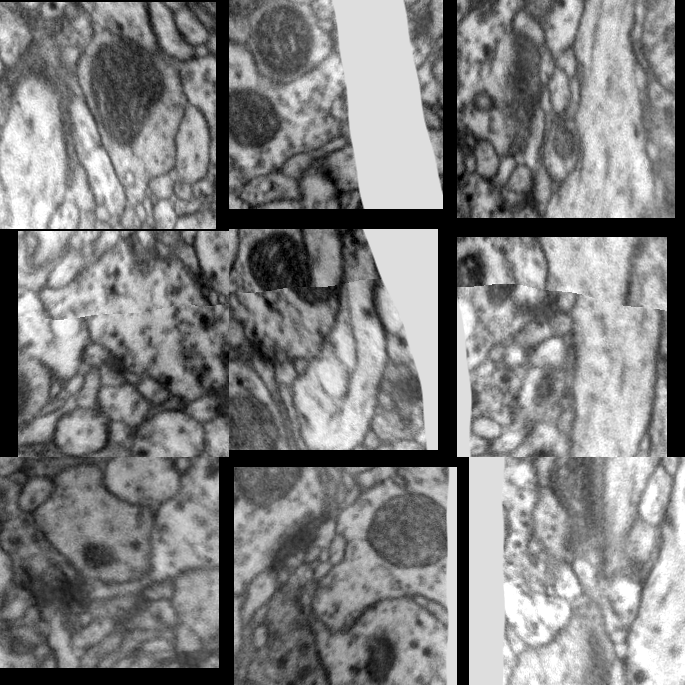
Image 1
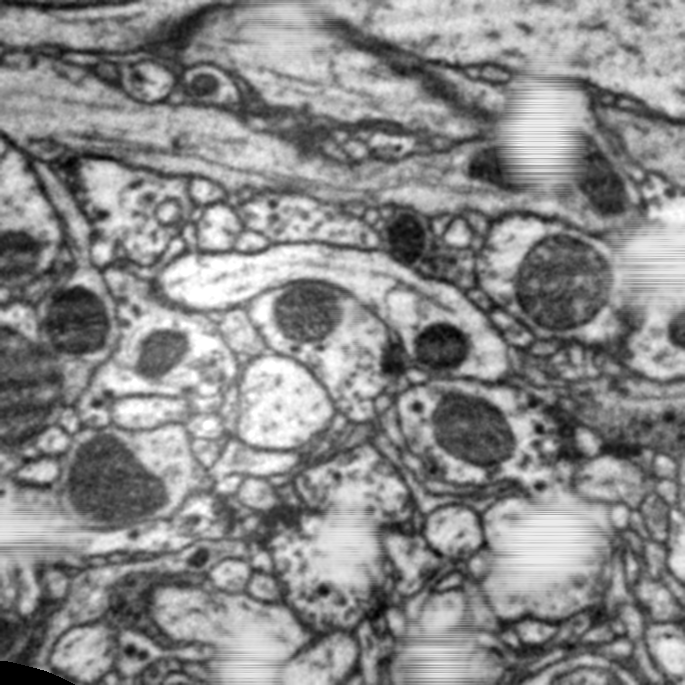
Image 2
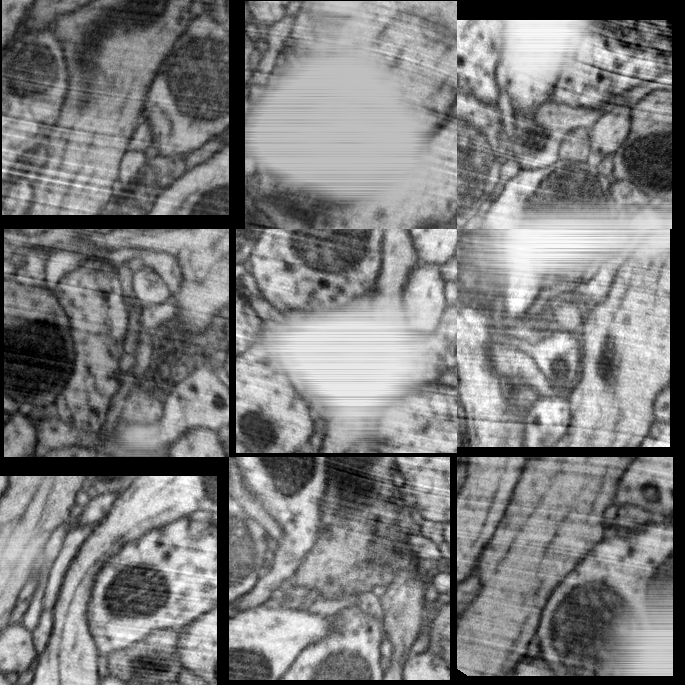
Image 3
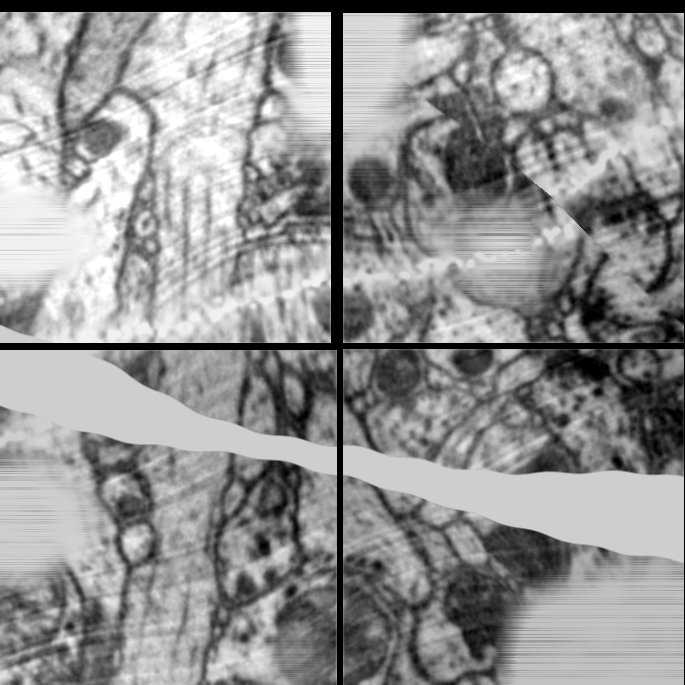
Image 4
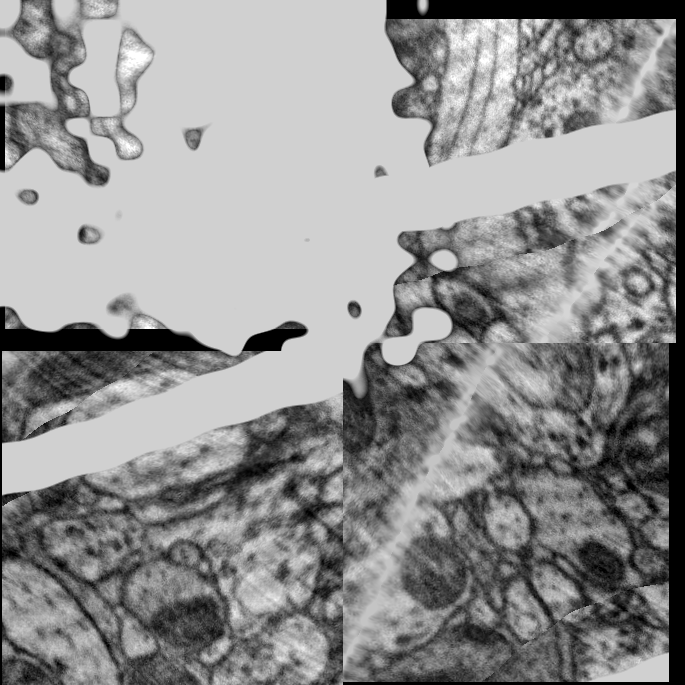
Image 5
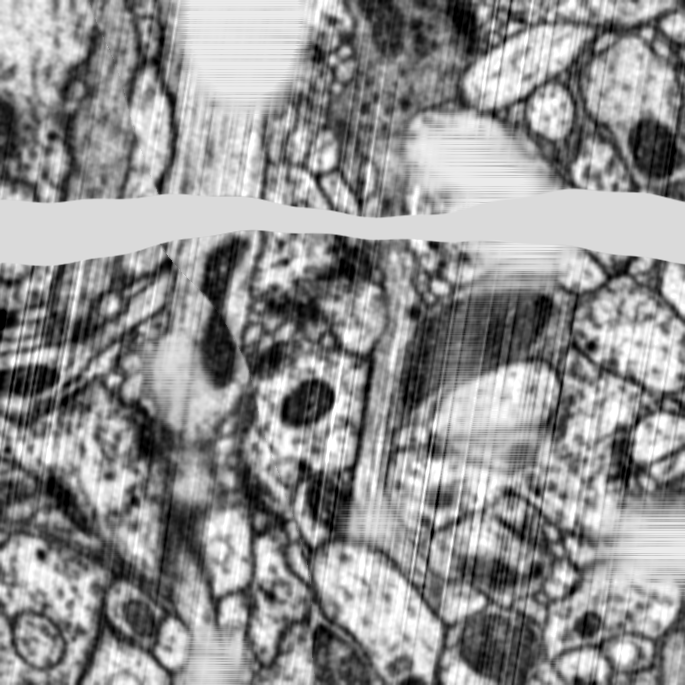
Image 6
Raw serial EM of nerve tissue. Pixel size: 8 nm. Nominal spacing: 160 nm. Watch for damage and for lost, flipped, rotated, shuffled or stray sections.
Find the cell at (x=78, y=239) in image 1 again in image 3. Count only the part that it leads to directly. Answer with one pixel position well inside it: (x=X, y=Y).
(x=148, y=287)

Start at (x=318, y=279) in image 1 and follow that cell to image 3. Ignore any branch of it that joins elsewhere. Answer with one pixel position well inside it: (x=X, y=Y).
(x=214, y=208)

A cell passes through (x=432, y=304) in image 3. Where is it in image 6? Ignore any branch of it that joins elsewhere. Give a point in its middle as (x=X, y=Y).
(x=577, y=271)

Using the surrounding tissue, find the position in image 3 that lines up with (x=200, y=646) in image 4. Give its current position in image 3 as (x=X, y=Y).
(x=581, y=529)

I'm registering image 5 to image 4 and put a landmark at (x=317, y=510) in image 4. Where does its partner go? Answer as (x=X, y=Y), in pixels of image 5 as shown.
(x=15, y=597)

